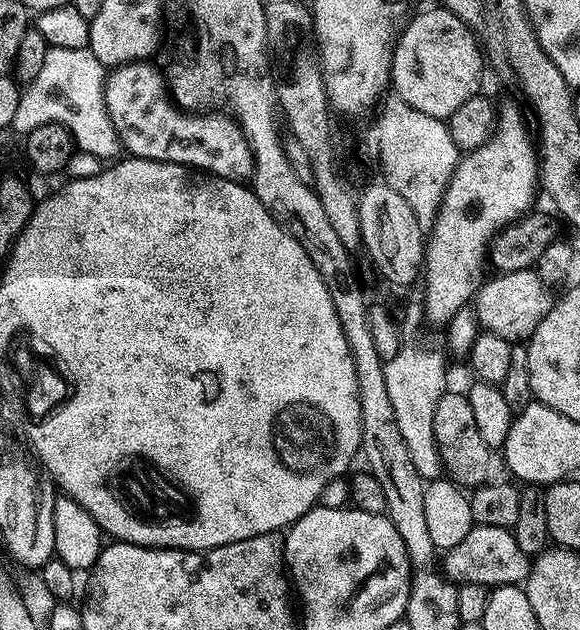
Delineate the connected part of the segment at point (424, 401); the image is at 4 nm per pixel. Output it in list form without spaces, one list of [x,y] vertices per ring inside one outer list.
[[[421,290],[412,292],[408,297],[408,303],[404,309],[404,321],[400,323],[400,345],[398,353],[384,364],[384,376],[386,377],[386,393],[389,394],[390,403],[394,408],[395,421],[398,430],[402,431],[404,444],[410,449],[411,460],[414,461],[415,469],[426,481],[431,481],[441,476],[443,467],[437,443],[434,441],[434,410],[438,401],[441,400],[448,389],[446,384],[446,351],[443,340],[433,340],[420,330],[420,325],[425,324],[426,314],[424,311],[424,295]]]

